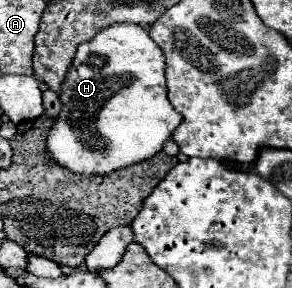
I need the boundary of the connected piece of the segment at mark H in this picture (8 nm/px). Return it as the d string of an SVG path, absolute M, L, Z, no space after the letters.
M112 24L110 28L98 32L92 40L80 44L66 74L66 82L60 86L62 110L46 136L46 152L50 154L52 162L70 170L72 174L108 176L150 160L162 152L178 124L182 124L182 116L166 98L164 68L164 52L148 36L148 30L136 24Z

